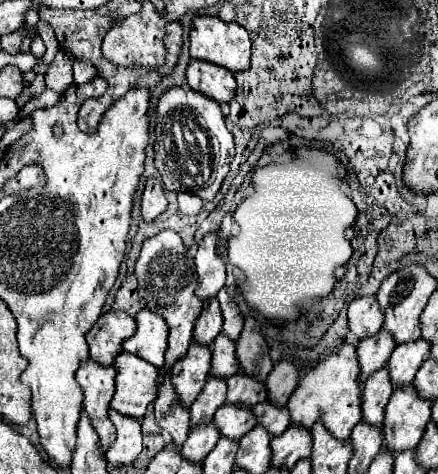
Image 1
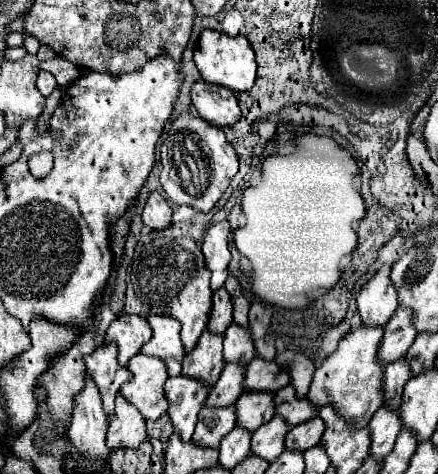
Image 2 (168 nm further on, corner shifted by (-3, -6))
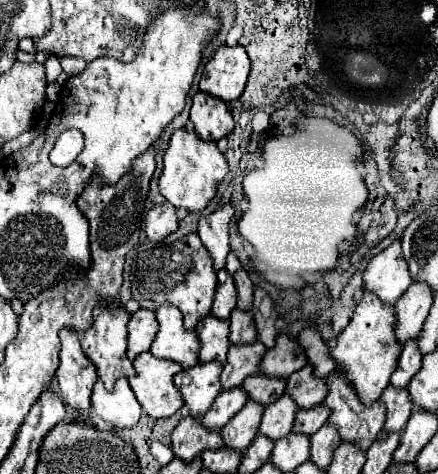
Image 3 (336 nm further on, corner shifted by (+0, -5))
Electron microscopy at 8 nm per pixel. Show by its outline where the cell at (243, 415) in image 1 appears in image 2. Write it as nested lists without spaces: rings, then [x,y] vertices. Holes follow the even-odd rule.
[[[245,391],[235,403],[235,417],[237,427],[247,431],[257,431],[263,423],[267,423],[275,415],[273,407],[273,393],[255,393]]]

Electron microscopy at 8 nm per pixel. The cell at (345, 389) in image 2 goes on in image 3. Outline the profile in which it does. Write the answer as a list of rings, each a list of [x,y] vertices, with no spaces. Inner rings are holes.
[[[366,290],[354,310],[354,316],[350,318],[348,326],[340,332],[338,342],[332,348],[332,358],[338,362],[338,368],[344,372],[344,376],[352,382],[354,390],[358,392],[364,404],[372,404],[380,398],[382,390],[390,384],[392,372],[396,370],[402,344],[394,334],[394,326],[396,326],[394,306],[384,304],[380,298],[376,298],[374,292]]]

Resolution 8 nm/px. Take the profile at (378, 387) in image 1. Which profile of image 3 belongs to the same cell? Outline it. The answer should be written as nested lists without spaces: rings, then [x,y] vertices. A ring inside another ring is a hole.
[[[410,338],[408,342],[404,342],[400,360],[398,360],[398,368],[390,378],[390,384],[396,388],[406,388],[412,380],[412,376],[420,370],[422,366],[422,352],[418,348],[418,338]]]

